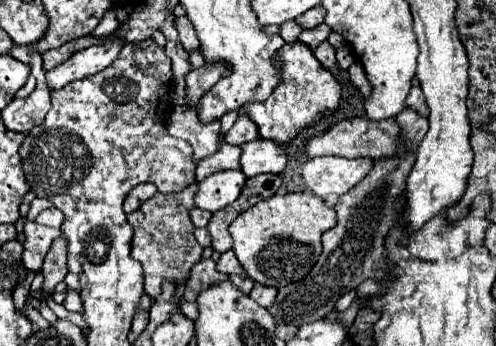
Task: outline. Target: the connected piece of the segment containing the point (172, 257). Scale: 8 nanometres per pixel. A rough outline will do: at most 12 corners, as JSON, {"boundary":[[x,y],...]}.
{"boundary":[[196,183],[180,191],[178,221],[142,207],[128,215],[144,291],[182,285],[202,257],[188,211]]}

